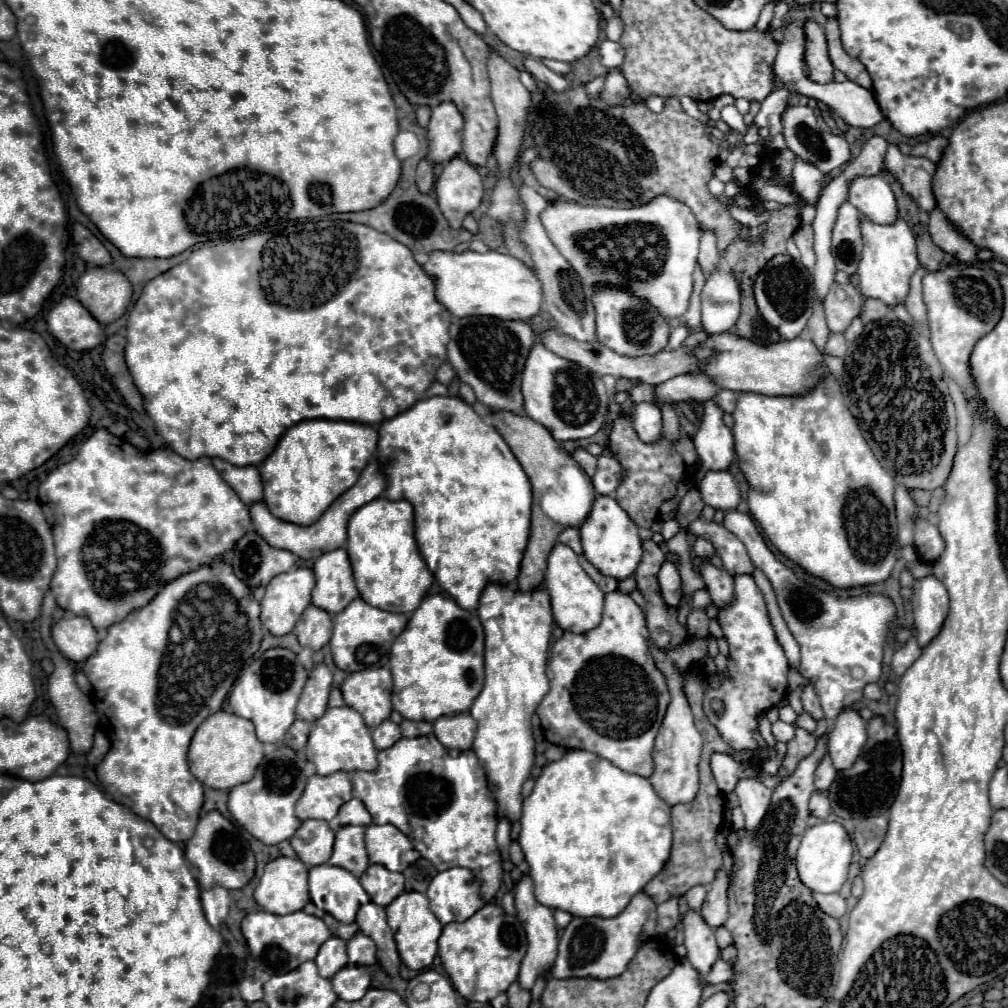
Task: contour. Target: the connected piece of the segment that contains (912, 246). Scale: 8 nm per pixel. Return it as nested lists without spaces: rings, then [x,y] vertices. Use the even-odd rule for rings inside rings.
[[[868,218],[860,220],[862,238],[864,238],[864,252],[858,266],[858,288],[868,298],[878,298],[888,306],[904,302],[908,294],[908,284],[912,274],[918,268],[916,258],[916,238],[906,224],[904,218],[898,218],[894,224],[876,224]]]

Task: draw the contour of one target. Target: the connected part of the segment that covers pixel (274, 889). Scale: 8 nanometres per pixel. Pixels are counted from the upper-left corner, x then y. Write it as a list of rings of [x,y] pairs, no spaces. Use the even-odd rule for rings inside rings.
[[[280,856],[266,864],[254,890],[258,906],[272,914],[292,914],[310,902],[308,870],[298,858]]]

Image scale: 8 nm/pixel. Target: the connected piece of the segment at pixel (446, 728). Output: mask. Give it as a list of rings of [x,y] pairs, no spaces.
[[[468,712],[442,716],[434,722],[434,734],[446,748],[470,750],[476,736],[476,720]]]

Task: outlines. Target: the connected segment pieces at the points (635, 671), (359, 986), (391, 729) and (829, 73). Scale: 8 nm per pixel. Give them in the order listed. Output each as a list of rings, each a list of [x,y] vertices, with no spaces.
[[[620,592],[606,594],[602,622],[596,628],[584,634],[564,632],[564,636],[556,640],[550,650],[546,674],[550,680],[550,692],[540,702],[538,710],[544,736],[550,744],[594,752],[596,756],[606,758],[620,770],[636,776],[648,778],[652,774],[654,738],[670,702],[670,694],[666,680],[662,672],[656,668],[650,654],[650,636],[644,622],[644,610],[638,604],[634,604],[630,596]]]
[[[344,966],[332,978],[334,992],[342,1000],[360,1000],[370,988],[370,974],[364,966]]]
[[[384,720],[378,728],[372,730],[372,740],[374,740],[376,750],[386,750],[386,748],[394,746],[400,738],[402,738],[400,726],[394,724],[392,720]]]
[[[808,20],[806,26],[806,64],[810,70],[810,78],[820,84],[828,84],[834,80],[834,66],[828,56],[824,28],[814,20]]]

